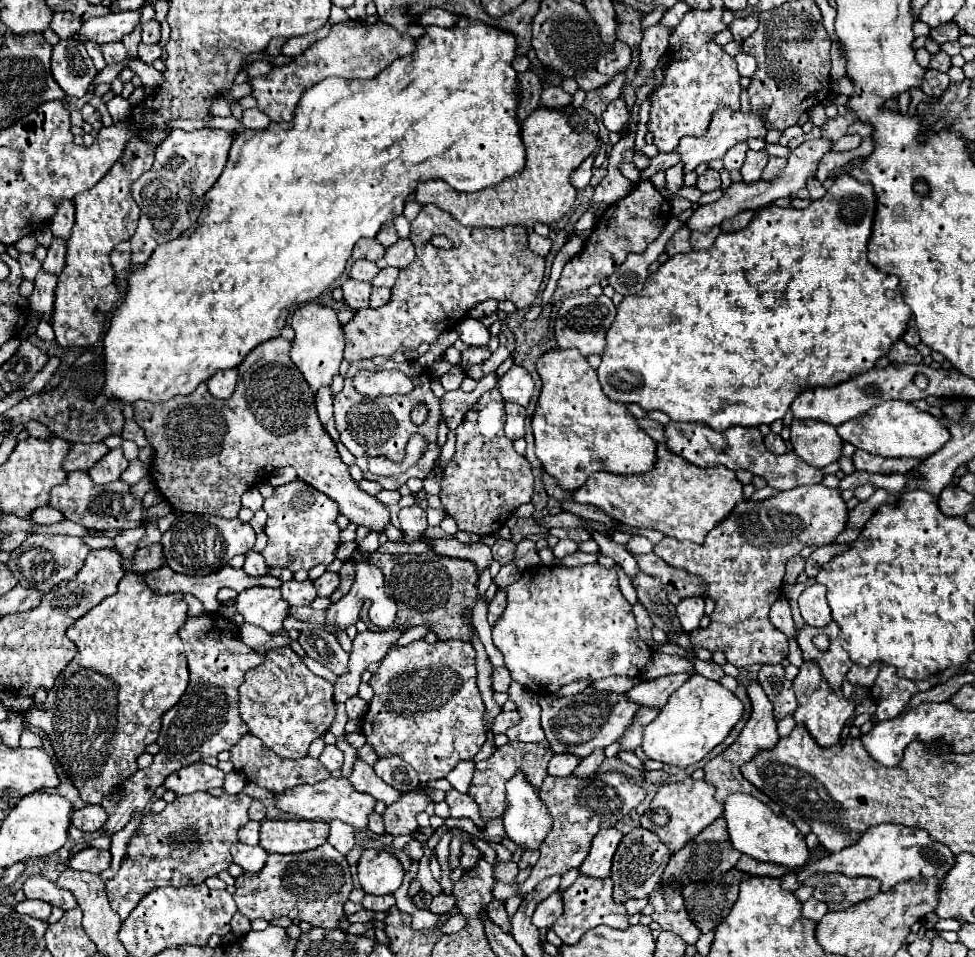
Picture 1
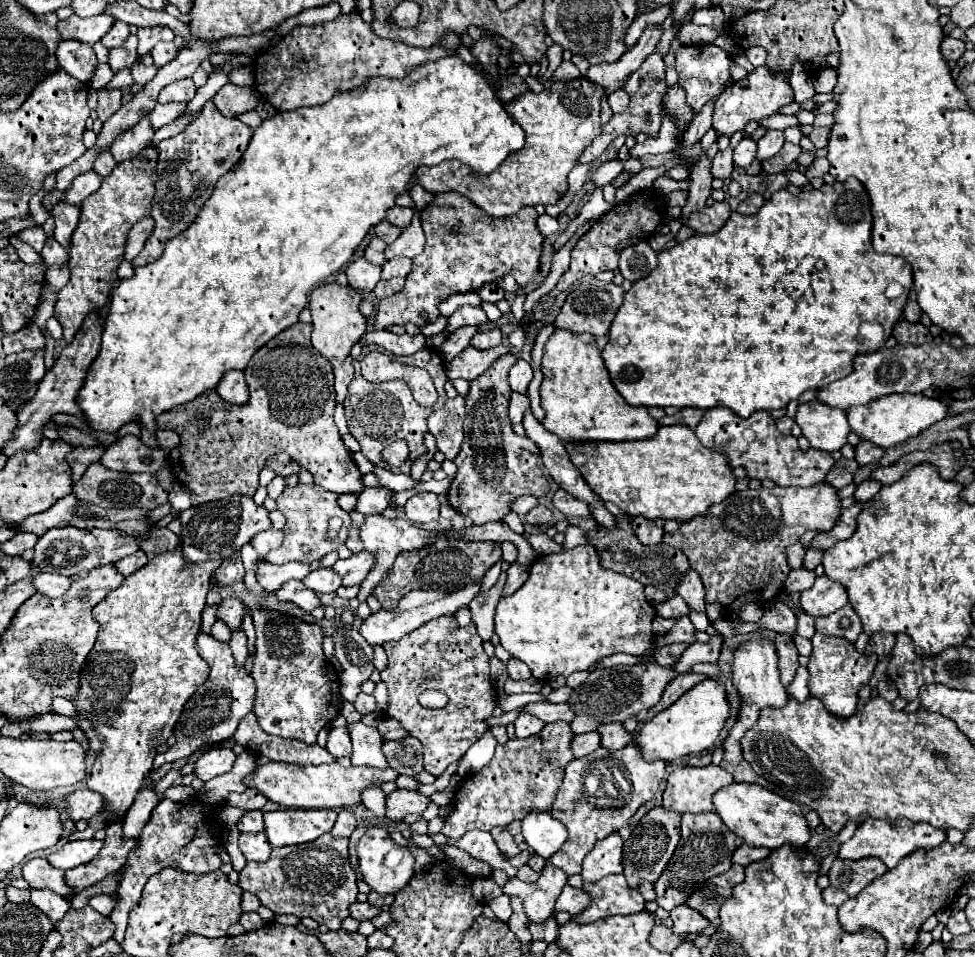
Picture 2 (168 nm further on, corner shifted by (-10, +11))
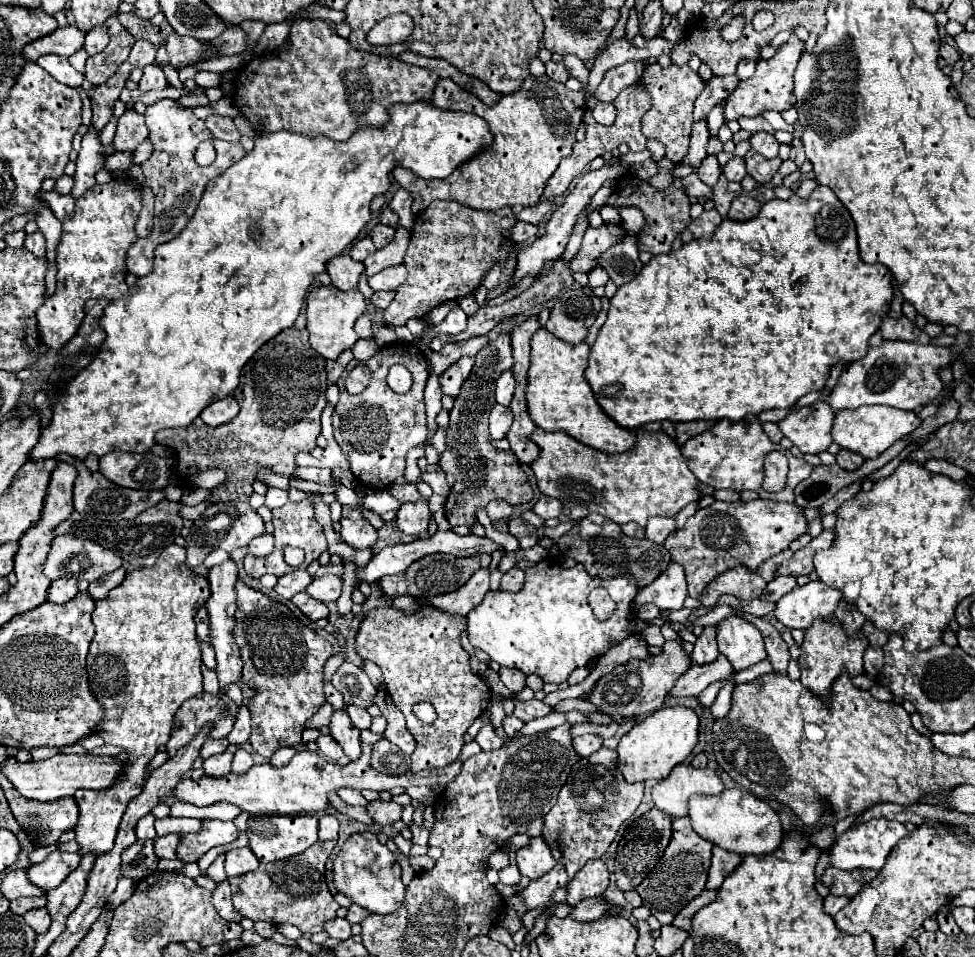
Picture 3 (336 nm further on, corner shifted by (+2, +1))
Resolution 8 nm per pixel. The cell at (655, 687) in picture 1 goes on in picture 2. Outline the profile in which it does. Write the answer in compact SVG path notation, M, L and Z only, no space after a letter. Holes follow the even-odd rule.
M713 636L705 644L703 642L689 644L689 648L681 654L681 658L675 664L677 674L689 672L691 666L697 664L697 662L717 662L719 660L719 652L721 652L721 644L723 644L723 638L719 638L719 636Z

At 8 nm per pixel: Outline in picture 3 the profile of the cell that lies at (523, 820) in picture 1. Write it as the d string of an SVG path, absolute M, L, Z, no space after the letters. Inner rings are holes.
M531 838L531 842L527 846L517 850L515 860L517 860L521 874L531 878L531 880L547 874L555 866L551 850L547 848L543 838Z

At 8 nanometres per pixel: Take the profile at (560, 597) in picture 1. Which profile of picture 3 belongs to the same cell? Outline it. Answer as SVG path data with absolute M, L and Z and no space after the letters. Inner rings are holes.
M547 558L525 570L525 584L517 594L501 590L489 590L485 594L481 604L467 614L469 640L499 666L517 668L527 676L541 676L543 682L561 684L575 668L587 666L615 644L633 636L629 626L637 618L633 608L635 594L635 580L629 576L599 580L591 578L583 564L563 568L559 562ZM597 586L603 586L617 606L611 618L603 622L595 618L587 602L589 592Z

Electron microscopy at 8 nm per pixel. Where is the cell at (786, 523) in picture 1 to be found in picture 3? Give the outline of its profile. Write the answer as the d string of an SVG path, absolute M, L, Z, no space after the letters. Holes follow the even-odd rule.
M763 498L751 502L713 502L707 508L699 508L687 520L683 530L667 536L663 546L671 552L671 560L683 566L689 596L699 598L717 576L737 566L757 572L761 562L787 550L793 540L807 532L807 518L803 508L795 502L775 502Z

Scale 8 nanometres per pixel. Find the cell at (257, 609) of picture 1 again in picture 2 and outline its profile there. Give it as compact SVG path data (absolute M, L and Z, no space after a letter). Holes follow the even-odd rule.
M299 580L287 582L287 584L285 584L281 590L277 590L275 594L277 594L279 600L293 602L293 604L297 604L299 608L303 608L305 612L311 612L311 610L315 610L317 606L321 606L319 596L317 596L313 590L309 590L307 586L303 586L303 582L299 582Z

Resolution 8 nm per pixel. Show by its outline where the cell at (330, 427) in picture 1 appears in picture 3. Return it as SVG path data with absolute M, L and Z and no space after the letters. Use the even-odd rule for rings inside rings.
M347 350L347 352L343 352L343 356L339 356L339 360L325 364L327 384L335 384L335 382L337 382L337 378L339 378L341 372L345 370L345 366L351 362L351 358L353 358L353 354L351 354L351 350Z

